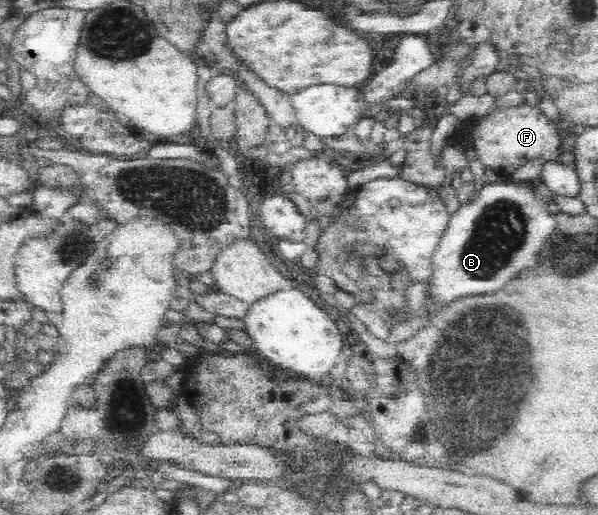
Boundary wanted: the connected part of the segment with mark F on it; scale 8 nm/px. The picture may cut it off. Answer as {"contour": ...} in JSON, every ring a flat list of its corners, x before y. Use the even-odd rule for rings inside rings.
{"contour":[[523,104,504,109,492,108,483,118,460,123,452,138,456,138,464,149,472,149,488,173,503,177,540,155,544,161,557,161,562,155,562,135,558,126,559,123,548,119,539,107]]}

